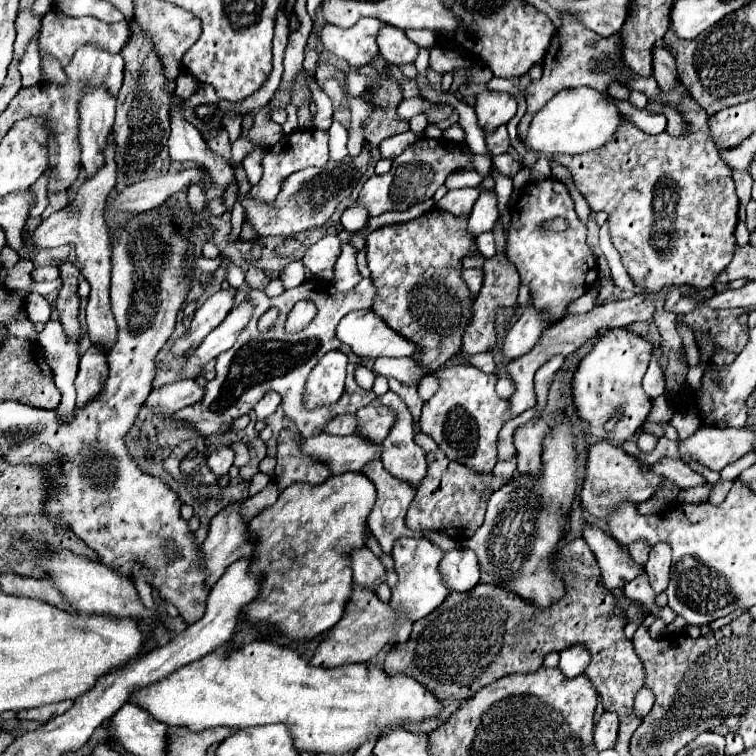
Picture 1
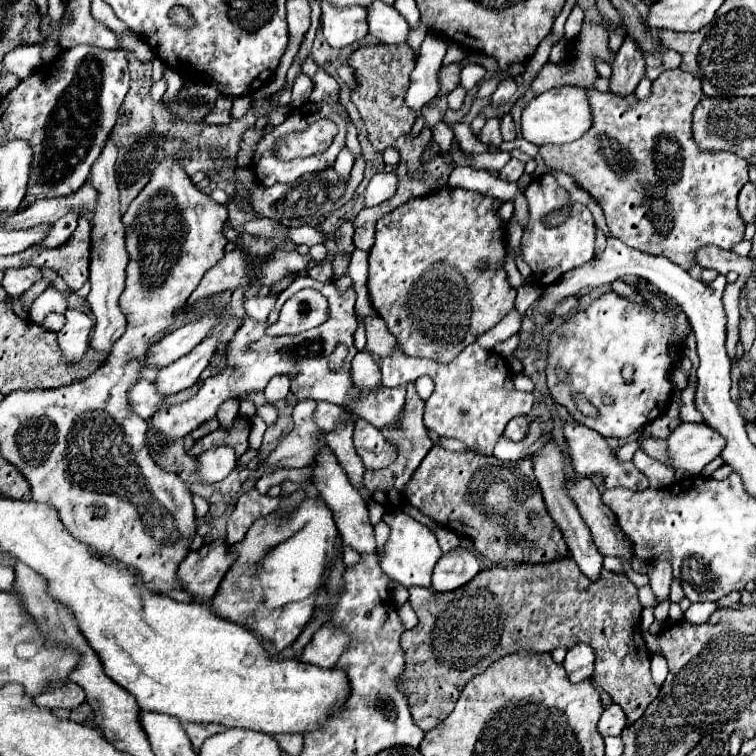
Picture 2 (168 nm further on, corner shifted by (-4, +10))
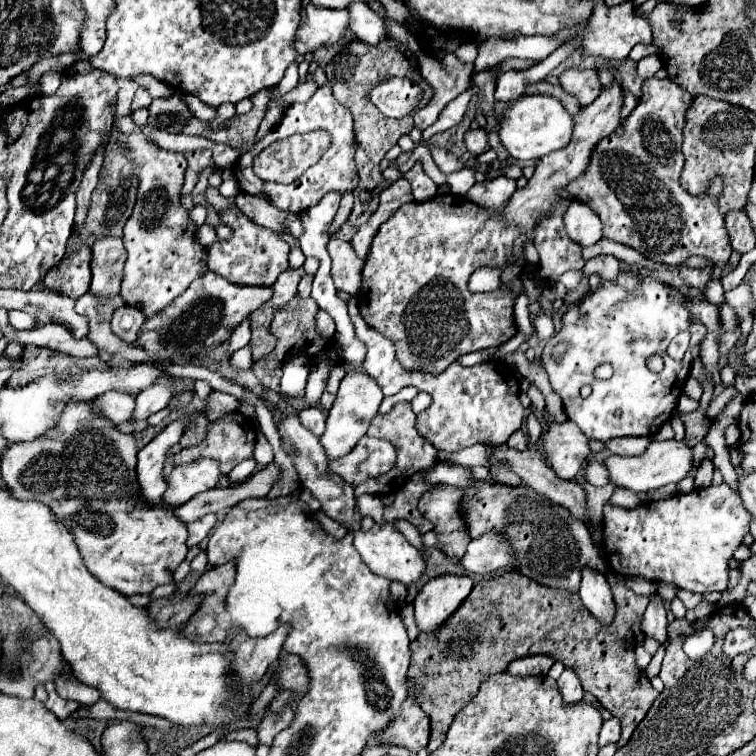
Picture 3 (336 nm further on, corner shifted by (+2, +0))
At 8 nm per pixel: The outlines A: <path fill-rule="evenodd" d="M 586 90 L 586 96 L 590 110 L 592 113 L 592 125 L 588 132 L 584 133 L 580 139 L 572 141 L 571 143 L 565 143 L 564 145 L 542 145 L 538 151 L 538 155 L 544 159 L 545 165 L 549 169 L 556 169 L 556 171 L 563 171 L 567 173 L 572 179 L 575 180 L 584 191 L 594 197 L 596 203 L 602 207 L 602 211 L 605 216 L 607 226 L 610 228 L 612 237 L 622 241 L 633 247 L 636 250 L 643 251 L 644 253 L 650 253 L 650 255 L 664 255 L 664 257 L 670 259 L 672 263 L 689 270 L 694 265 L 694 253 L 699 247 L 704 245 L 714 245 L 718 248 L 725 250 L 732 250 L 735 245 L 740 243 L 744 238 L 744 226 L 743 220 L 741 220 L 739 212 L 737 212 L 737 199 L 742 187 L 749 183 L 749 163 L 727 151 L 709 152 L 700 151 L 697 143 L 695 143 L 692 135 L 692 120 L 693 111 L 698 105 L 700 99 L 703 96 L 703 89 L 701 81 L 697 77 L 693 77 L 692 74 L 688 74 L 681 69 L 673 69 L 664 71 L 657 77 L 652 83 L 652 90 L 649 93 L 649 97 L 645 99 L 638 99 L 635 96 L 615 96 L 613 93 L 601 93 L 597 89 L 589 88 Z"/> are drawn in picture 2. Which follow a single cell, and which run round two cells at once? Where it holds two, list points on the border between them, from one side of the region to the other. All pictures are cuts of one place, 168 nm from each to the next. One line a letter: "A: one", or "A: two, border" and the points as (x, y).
A: one

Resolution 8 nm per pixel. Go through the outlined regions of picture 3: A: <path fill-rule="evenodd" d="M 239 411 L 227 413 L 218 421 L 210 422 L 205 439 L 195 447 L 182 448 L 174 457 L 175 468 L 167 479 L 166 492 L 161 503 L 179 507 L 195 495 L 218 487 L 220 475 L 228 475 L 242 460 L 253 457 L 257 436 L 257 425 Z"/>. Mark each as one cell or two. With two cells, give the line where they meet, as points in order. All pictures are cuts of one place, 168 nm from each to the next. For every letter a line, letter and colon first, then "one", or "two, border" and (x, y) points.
A: two, border (175, 466), (196, 458), (211, 457), (217, 462), (218, 468), (223, 473)

